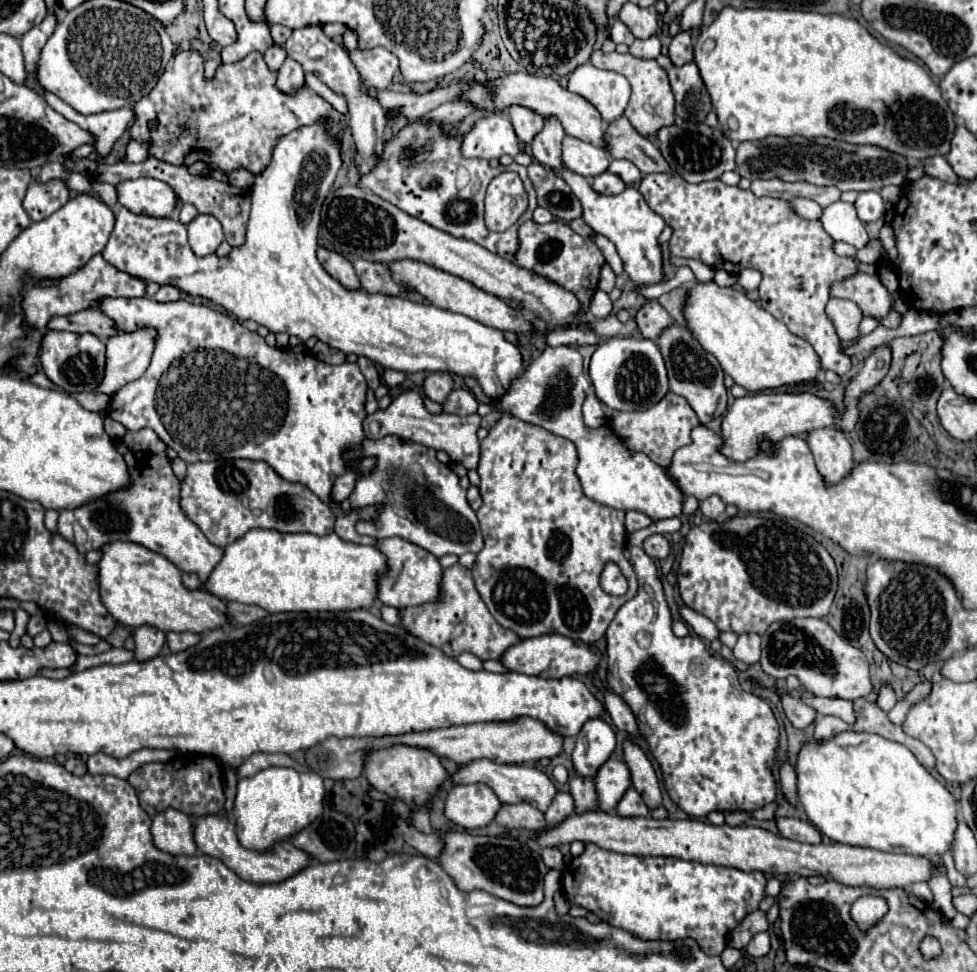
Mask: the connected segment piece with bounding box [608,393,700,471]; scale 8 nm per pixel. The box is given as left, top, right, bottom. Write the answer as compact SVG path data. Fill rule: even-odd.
M668 393L660 403L656 403L648 411L636 411L636 413L614 411L608 423L610 429L616 433L616 437L620 437L626 443L626 447L630 447L632 451L646 453L664 471L668 471L668 467L672 465L672 455L680 447L692 443L690 433L694 427L700 425L696 413L692 411L692 407L688 407L688 401L676 393Z

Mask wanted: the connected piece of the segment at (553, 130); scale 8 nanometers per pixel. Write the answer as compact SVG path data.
M554 117L546 119L542 133L538 133L532 141L532 155L536 157L536 161L542 163L544 167L552 167L554 171L562 169L564 163L560 159L560 151L562 151L564 137L566 137L566 133L564 133L560 121Z

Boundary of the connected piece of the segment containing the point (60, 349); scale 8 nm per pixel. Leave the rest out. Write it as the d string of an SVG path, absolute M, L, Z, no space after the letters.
M48 331L42 337L38 361L46 377L62 391L70 395L92 393L104 377L104 353L106 353L104 341L92 333L78 335L78 333L66 333L66 331Z

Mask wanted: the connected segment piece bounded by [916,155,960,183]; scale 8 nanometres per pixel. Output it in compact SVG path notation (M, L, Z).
M930 157L930 159L924 159L924 161L918 161L916 165L924 165L926 173L930 177L938 177L938 179L944 179L948 183L960 183L960 177L952 171L952 165L948 163L946 157Z

